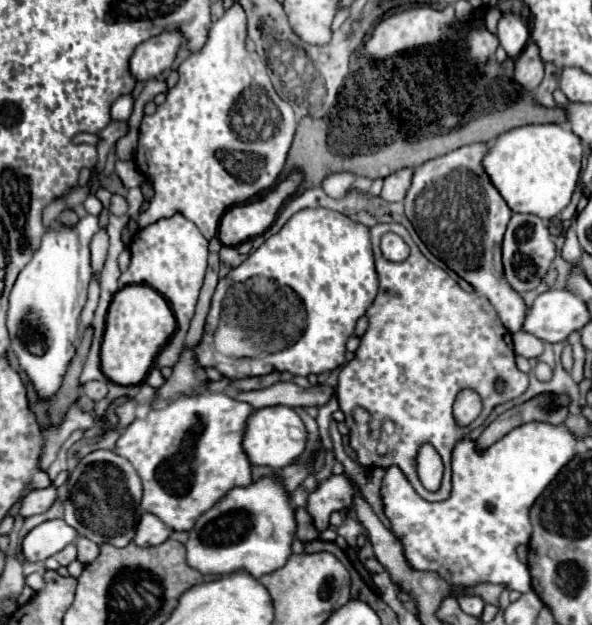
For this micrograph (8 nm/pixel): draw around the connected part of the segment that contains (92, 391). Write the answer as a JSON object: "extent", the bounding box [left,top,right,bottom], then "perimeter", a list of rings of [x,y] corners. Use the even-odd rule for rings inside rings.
{"extent":[80,382,108,402],"perimeter":[[[86,382],[80,390],[82,390],[82,394],[86,394],[94,402],[102,400],[108,394],[108,386],[104,382]]]}

